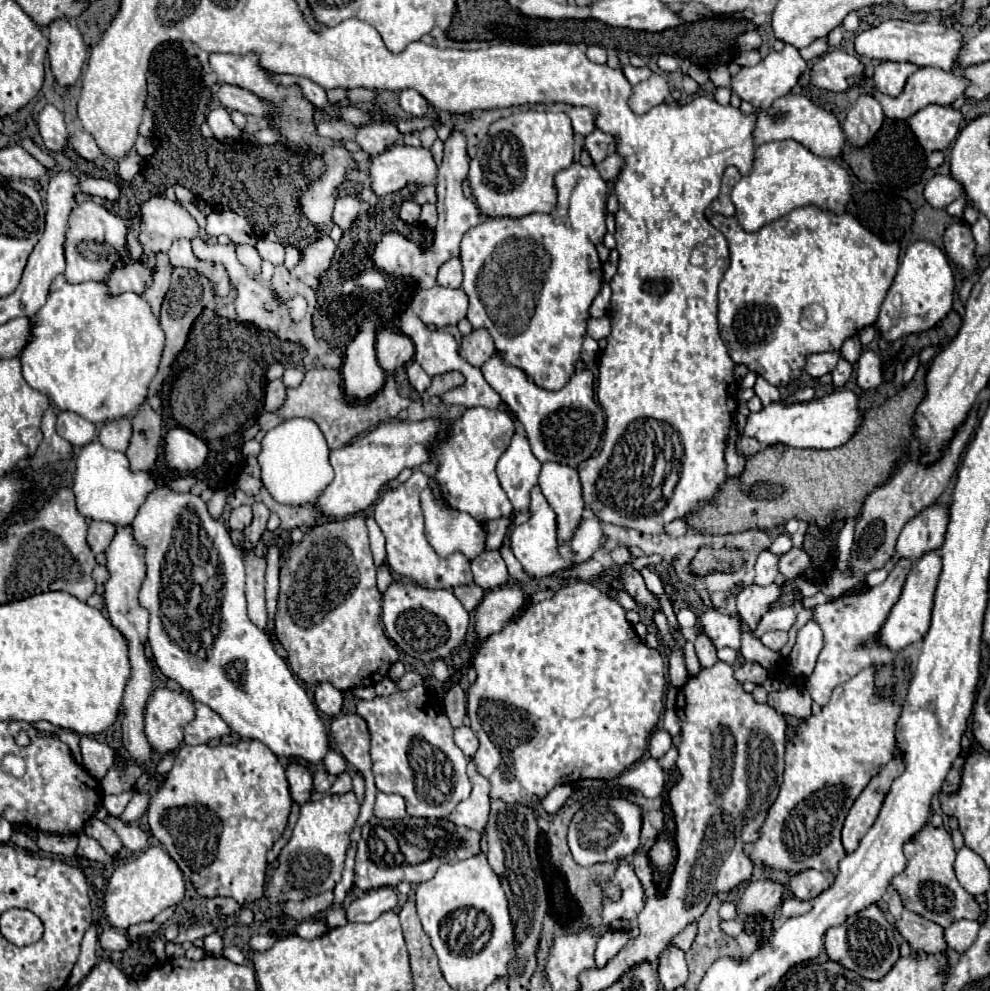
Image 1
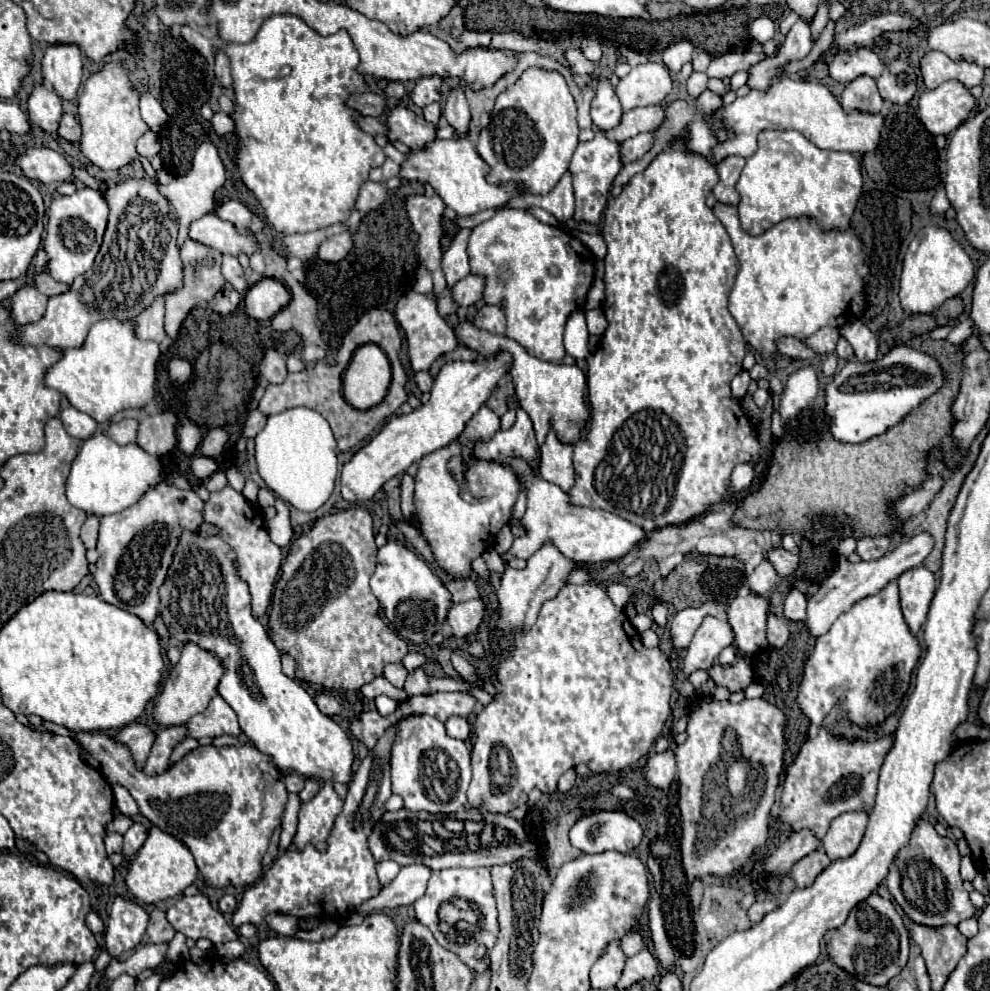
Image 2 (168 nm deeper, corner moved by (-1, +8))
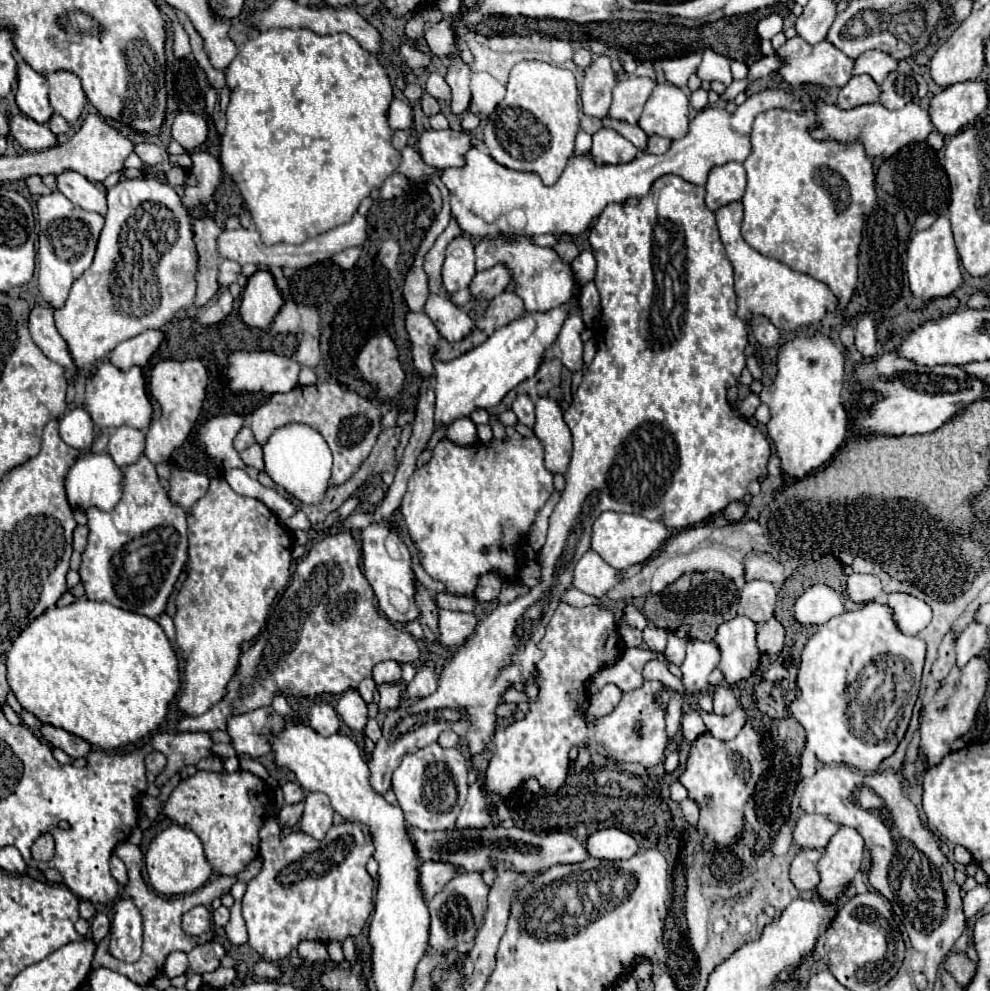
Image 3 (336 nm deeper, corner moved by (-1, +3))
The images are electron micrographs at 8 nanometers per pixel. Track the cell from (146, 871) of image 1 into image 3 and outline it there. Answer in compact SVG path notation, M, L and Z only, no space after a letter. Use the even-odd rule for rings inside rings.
M170 825L150 843L146 853L146 869L150 885L160 895L184 895L200 889L212 875L212 865L206 861L202 841L198 835L182 825Z

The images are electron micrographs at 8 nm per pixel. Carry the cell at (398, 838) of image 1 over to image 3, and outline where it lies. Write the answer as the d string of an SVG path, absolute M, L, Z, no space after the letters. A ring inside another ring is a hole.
M408 827L410 837L416 845L418 857L422 861L448 861L454 863L456 867L460 867L460 871L484 871L484 869L492 869L492 859L498 861L510 861L514 865L514 869L518 873L526 873L526 875L536 875L546 871L552 865L560 865L560 863L582 863L586 861L590 855L586 851L586 847L574 839L570 833L550 833L546 837L534 835L532 831L526 829L504 829L504 827L486 827L486 829L466 829L466 831L442 831L442 833L426 833L420 831L416 827Z

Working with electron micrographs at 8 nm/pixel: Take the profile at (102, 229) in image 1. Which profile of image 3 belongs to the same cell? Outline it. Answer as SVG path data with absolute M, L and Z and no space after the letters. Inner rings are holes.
M60 191L48 193L48 195L40 195L36 199L38 205L38 223L40 223L40 245L38 245L38 289L42 299L52 307L58 309L66 303L68 291L72 287L72 283L92 265L94 259L94 251L96 251L96 243L98 243L98 235L102 231L104 225L104 217L98 213L88 213L78 209L76 205L72 205Z

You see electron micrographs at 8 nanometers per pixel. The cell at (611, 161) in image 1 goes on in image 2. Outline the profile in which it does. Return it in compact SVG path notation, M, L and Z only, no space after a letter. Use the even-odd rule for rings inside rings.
M650 132L646 134L638 134L630 140L624 140L620 144L620 156L622 156L622 164L628 164L628 162L634 162L638 158L642 158L654 144L654 136Z

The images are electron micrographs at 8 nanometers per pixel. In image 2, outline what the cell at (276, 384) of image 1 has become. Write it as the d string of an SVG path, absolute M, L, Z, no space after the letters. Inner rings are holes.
M268 350L264 354L264 360L260 364L260 374L268 380L268 382L284 382L286 378L286 362L282 360L282 356L276 352L276 350Z

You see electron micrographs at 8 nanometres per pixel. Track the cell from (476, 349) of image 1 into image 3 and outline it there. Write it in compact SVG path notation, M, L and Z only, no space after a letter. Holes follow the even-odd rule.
M504 291L504 293L500 293L498 297L494 297L488 303L488 309L486 309L484 315L494 317L496 327L504 327L510 321L514 321L514 319L524 315L524 303L514 291Z

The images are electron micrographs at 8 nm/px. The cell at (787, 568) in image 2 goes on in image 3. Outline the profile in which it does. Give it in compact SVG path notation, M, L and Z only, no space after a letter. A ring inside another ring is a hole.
M754 551L744 557L744 577L746 581L762 579L774 585L780 585L786 579L782 563L778 563L772 555L762 553L762 551Z

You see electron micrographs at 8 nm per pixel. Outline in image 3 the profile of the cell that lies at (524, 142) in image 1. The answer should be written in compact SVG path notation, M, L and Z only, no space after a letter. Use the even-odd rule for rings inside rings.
M520 61L510 73L502 105L484 123L484 143L500 165L536 171L546 185L554 185L574 153L578 123L578 89L572 71L544 61Z

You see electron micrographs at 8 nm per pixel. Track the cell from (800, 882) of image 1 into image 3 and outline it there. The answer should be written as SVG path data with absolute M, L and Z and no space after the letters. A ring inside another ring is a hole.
M812 849L812 851L800 851L792 865L790 865L790 879L792 883L796 885L798 891L806 891L806 889L816 889L820 877L818 877L818 871L816 871L816 863L818 859L822 857L820 851Z

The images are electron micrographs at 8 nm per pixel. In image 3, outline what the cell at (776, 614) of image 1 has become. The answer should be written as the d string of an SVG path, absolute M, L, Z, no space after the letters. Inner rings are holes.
M814 585L796 599L796 619L804 625L824 625L832 617L846 613L842 593L828 585Z

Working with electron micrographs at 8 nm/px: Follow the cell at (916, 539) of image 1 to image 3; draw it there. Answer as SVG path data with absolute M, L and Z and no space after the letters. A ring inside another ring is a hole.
M852 573L847 578L847 592L854 603L868 603L882 593L882 583L874 575Z

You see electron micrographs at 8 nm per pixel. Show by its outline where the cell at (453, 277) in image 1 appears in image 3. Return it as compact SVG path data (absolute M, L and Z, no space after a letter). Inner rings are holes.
M464 237L452 239L446 247L446 261L442 267L444 287L448 293L456 293L458 289L466 289L474 275L474 245Z

